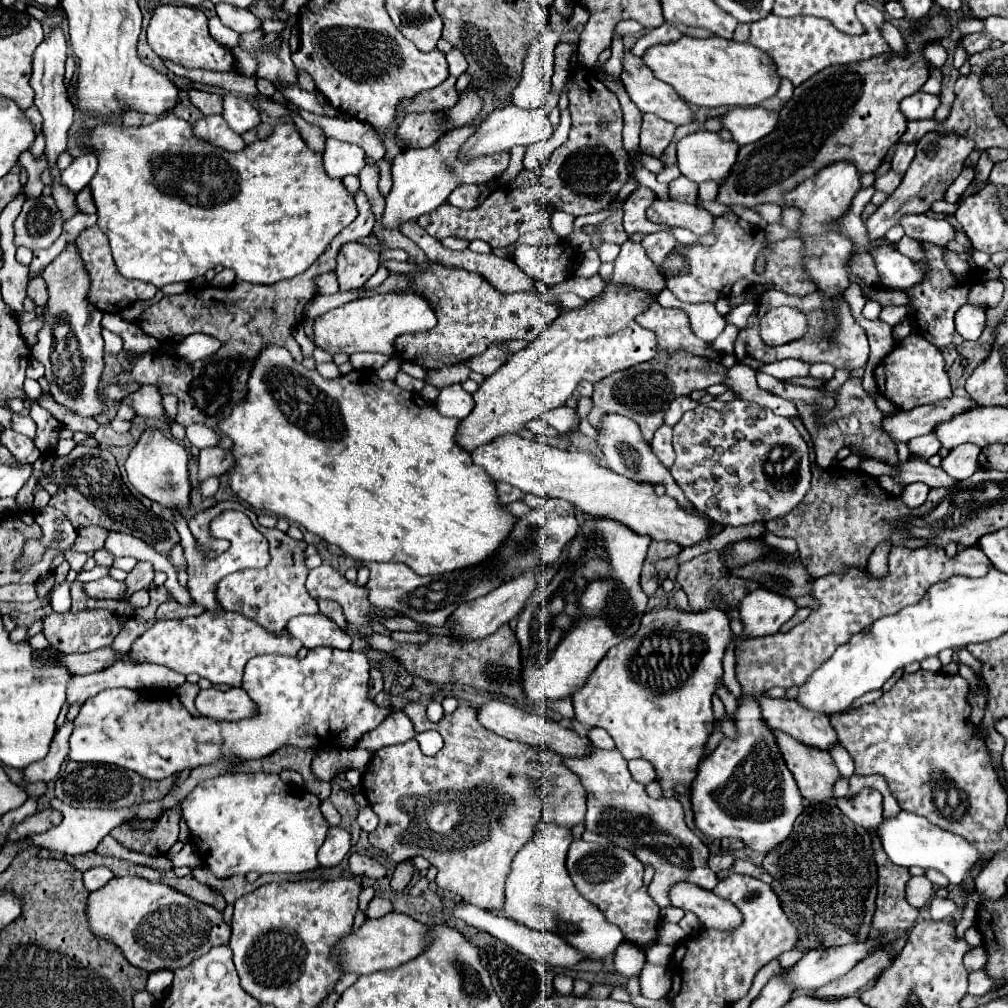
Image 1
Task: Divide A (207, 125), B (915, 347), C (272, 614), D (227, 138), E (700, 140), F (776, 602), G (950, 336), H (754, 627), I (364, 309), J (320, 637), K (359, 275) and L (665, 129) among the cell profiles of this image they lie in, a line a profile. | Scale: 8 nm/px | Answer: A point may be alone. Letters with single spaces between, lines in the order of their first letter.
A D
B
C
E
F H
G
I
J
K
L

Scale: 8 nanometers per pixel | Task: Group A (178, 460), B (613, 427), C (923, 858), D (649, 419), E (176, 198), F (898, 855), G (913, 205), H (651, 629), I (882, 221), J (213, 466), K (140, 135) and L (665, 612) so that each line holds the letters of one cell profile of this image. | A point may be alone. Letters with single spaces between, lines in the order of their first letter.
A
B
C F
D
E K
G I
H L
J

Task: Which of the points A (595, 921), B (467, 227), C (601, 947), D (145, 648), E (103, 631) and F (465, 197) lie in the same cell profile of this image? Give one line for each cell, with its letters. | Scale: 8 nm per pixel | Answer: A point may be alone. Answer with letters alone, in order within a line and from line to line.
A C
B
D
E
F

